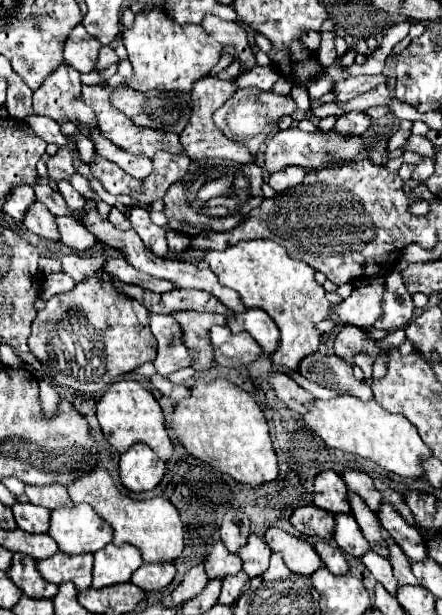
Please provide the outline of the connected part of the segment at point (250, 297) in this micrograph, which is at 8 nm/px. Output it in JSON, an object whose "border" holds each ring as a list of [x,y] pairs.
{"border":[[[247,240],[221,252],[207,250],[205,262],[223,286],[241,296],[241,302],[247,308],[261,308],[273,318],[281,332],[279,346],[271,354],[273,362],[279,362],[289,370],[297,370],[299,360],[317,350],[321,332],[315,324],[329,318],[331,304],[325,298],[325,288],[315,282],[315,270],[309,264],[289,258],[283,246],[269,240]]]}

